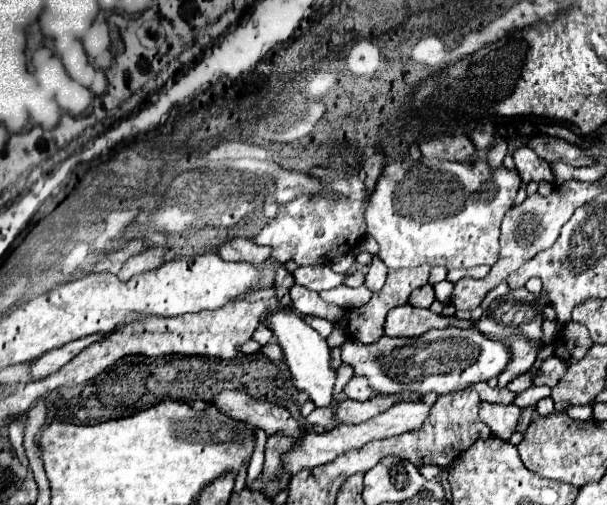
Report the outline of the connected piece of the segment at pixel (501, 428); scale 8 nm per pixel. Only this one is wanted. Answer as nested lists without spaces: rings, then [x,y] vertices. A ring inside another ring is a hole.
[[[481,403],[481,413],[479,413],[481,421],[485,421],[485,425],[489,425],[489,429],[501,437],[503,441],[507,441],[517,427],[519,421],[519,407],[515,405],[493,405],[493,403]]]

